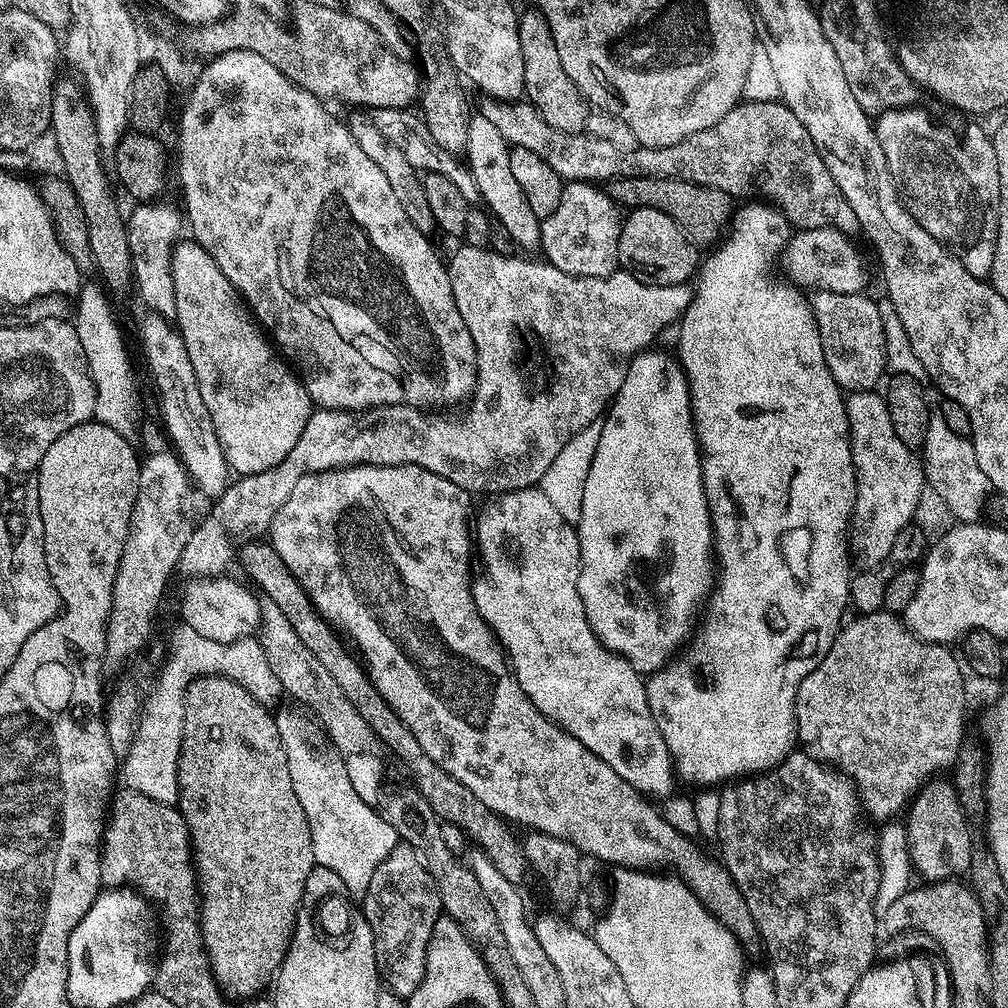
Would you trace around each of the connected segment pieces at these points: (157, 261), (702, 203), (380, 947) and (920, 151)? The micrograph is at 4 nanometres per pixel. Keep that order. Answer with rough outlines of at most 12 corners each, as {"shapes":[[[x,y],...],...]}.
{"shapes":[[[140,202],[127,217],[134,288],[176,315],[172,252],[182,216]],[[621,176],[606,191],[625,209],[674,218],[697,246],[715,245],[733,197],[689,180]],[[409,844],[374,870],[362,911],[387,991],[424,977],[438,886]],[[875,117],[900,201],[970,274],[996,257],[992,136]]]}

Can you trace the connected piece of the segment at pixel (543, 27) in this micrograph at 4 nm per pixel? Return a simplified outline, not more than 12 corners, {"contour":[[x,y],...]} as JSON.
{"contour":[[521,11],[524,96],[542,122],[585,131],[590,105],[550,22]]}

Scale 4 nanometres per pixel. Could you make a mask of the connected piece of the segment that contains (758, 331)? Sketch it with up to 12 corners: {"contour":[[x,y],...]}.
{"contour":[[779,207],[678,321],[718,585],[647,677],[677,777],[768,772],[850,604],[846,396]]}

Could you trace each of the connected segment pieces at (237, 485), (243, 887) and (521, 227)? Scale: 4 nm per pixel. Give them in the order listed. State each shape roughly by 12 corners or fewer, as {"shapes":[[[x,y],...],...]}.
{"shapes":[[[317,407],[286,458],[233,479],[179,575],[220,578],[298,478],[417,464],[466,490],[539,485],[588,419]],[[186,690],[178,807],[216,983],[255,997],[317,867],[275,715]],[[482,114],[466,163],[483,207],[517,249],[540,248],[541,217],[510,170],[510,145]]]}

